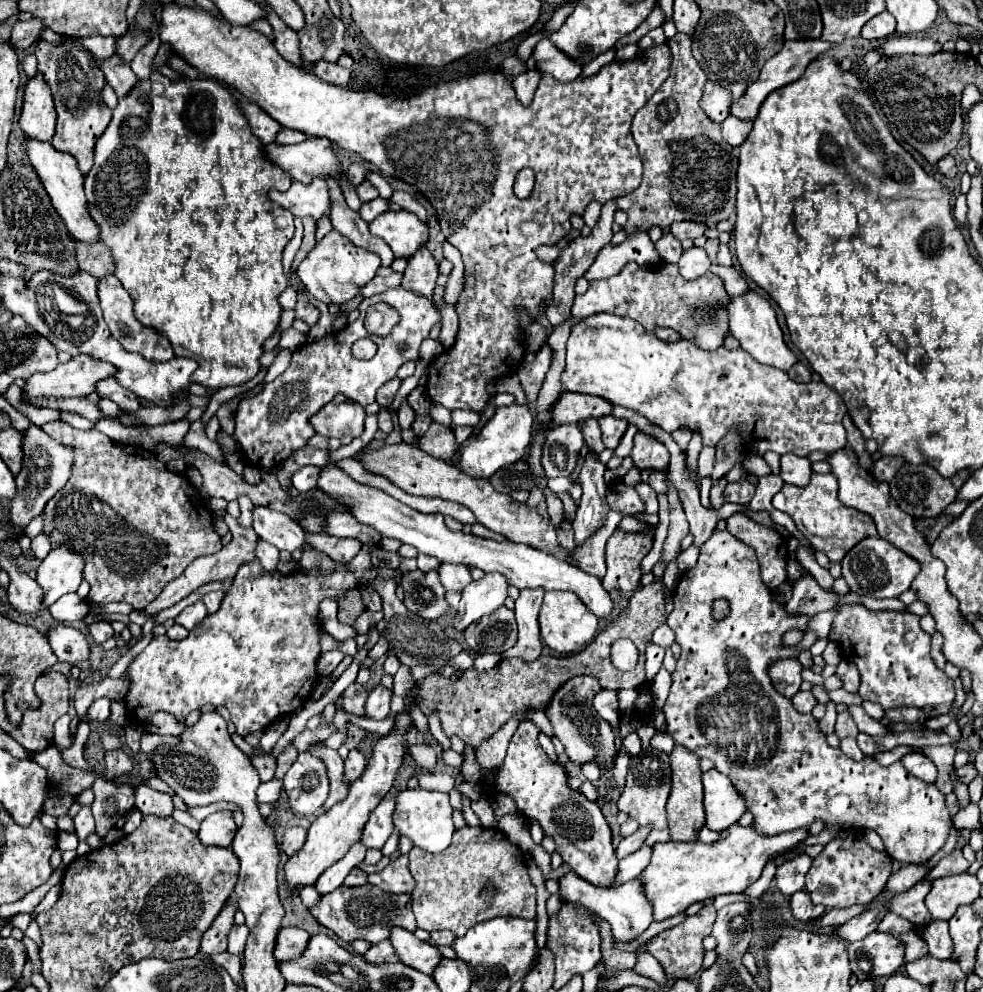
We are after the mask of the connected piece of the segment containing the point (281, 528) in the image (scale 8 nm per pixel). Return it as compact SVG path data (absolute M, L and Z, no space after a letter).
M255 505L253 507L253 525L255 533L259 535L259 539L275 545L277 549L287 549L287 551L295 551L295 549L307 549L305 541L305 531L301 529L301 525L291 519L285 513L279 511L271 511L263 505Z

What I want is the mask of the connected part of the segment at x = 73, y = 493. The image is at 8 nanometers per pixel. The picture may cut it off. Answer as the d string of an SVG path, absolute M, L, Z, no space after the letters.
M63 421L45 423L41 429L53 441L73 443L77 449L67 485L45 507L43 533L51 537L53 547L71 545L81 551L85 545L83 577L91 585L89 603L123 601L143 611L193 559L223 547L191 481L167 471L151 451L115 443L97 429L79 431Z

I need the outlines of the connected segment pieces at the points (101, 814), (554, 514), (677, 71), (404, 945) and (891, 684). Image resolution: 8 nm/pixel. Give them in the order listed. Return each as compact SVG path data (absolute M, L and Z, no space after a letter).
M97 779L93 783L95 803L93 803L93 817L97 821L97 835L101 839L101 845L105 843L105 835L111 827L117 825L119 817L133 809L135 805L135 787L131 785L113 785L107 779Z
M547 489L547 511L549 511L549 517L551 517L551 523L557 527L565 515L563 515L563 503Z
M677 33L675 39L667 41L673 63L671 63L671 75L669 79L657 89L657 93L641 107L631 125L631 135L639 147L641 159L643 159L643 181L637 187L637 191L629 193L627 197L615 199L619 209L623 209L629 219L625 223L627 235L635 231L649 231L651 227L669 227L675 221L695 221L703 223L707 227L715 227L719 221L731 219L735 213L735 193L737 193L737 165L739 159L733 155L733 147L721 137L721 125L713 123L705 111L701 111L699 99L703 95L703 87L707 81L707 75L697 65L693 53L691 53L691 39L687 35Z
M393 927L393 935L389 939L391 939L401 963L405 963L405 965L409 965L421 973L433 975L433 969L443 961L443 955L435 945L419 941L407 929Z
M839 605L831 639L841 647L845 659L861 671L859 695L863 701L891 707L927 707L955 699L953 681L941 671L931 655L931 637L919 627L919 617L907 611L869 611L863 605Z

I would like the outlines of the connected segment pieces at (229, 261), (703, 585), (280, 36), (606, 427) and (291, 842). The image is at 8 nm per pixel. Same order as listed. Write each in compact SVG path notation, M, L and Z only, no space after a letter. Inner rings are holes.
M155 71L149 79L137 81L135 87L119 99L117 107L113 109L113 119L105 133L99 137L95 145L95 165L85 177L85 195L89 201L89 213L97 221L101 229L101 243L113 249L113 259L117 263L115 277L123 283L123 287L129 291L133 303L135 303L135 317L147 325L163 333L171 345L175 355L191 357L197 361L197 369L191 377L193 383L201 383L207 389L221 389L229 385L241 385L253 379L259 373L259 357L263 355L263 343L269 339L279 323L281 317L281 305L277 301L279 293L287 287L287 279L281 265L281 253L285 245L293 237L293 215L285 211L283 207L277 207L269 199L271 187L291 187L291 175L287 171L281 171L275 163L267 159L263 143L251 133L249 123L243 111L239 109L235 97L217 81L213 79L191 79L181 75L181 79L173 81L165 77L163 73ZM155 83L161 83L161 91L155 89Z
M715 531L715 533L701 545L701 555L699 555L697 565L681 575L681 581L679 581L679 585L677 585L677 589L675 589L673 595L675 595L675 609L673 609L673 613L667 617L667 625L675 631L677 643L681 645L683 651L681 651L681 657L679 657L679 661L677 661L677 669L673 671L673 685L671 685L667 703L665 703L665 707L663 707L665 717L667 717L667 725L669 725L669 727L667 727L667 733L673 737L675 743L687 747L687 749L689 749L691 753L695 753L697 757L707 757L707 759L711 759L711 761L715 763L715 769L717 769L717 771L721 771L723 775L727 775L727 777L733 779L733 785L741 791L741 795L743 795L745 801L747 801L747 809L749 809L749 811L753 813L753 817L755 817L753 825L757 827L757 831L761 831L763 835L777 835L777 833L793 831L793 829L799 829L799 827L809 827L809 825L811 825L813 821L817 821L817 819L823 819L827 825L839 825L839 827L845 827L845 829L849 829L849 827L853 827L853 829L873 829L873 831L877 831L877 833L881 835L881 839L883 839L883 843L885 843L885 851L887 851L893 859L897 859L901 865L925 863L925 861L929 861L929 859L945 845L947 833L949 833L949 811L947 811L947 807L945 807L945 795L943 795L933 783L925 783L925 781L921 781L919 777L911 775L911 773L903 767L901 761L883 767L883 765L879 765L873 757L865 757L863 761L853 761L853 759L849 759L841 749L833 749L833 747L827 745L827 739L825 739L825 735L821 733L819 723L817 723L817 719L813 719L813 715L803 715L803 713L795 711L793 703L791 703L787 697L779 695L779 693L773 689L771 679L769 679L769 675L767 675L769 663L775 663L775 661L779 661L779 659L797 657L803 649L809 649L819 637L817 637L813 631L807 629L807 625L809 625L809 617L807 617L807 615L789 615L789 613L785 611L785 605L777 603L777 601L773 599L773 593L765 587L765 583L761 583L761 577L759 577L759 561L757 561L757 557L755 557L753 547L745 545L743 541L737 541L729 531ZM719 597L729 599L729 603L731 603L731 607L733 607L731 615L725 617L723 621L715 621L713 615L711 615L711 605L713 605L713 601L719 599ZM793 627L803 629L803 631L807 631L807 633L805 633L803 641L801 641L795 649L785 649L785 647L781 645L781 637L783 637L785 631L789 631L789 629L793 629ZM751 767L759 767L759 771L753 773L753 775L751 775L749 771L745 771L745 769L751 769Z
M265 7L267 11L267 21L273 25L275 29L275 49L283 55L283 59L293 61L295 65L301 67L301 57L299 57L299 37L293 29L289 29L279 17L277 13L273 13L271 7Z
M609 415L599 419L601 423L601 431L603 431L603 443L607 449L615 449L623 437L623 433L627 431L629 423L621 423L621 419L609 419Z
M289 827L289 829L285 829L283 841L281 841L281 851L283 851L287 857L295 855L295 853L303 847L305 837L307 837L305 827Z

